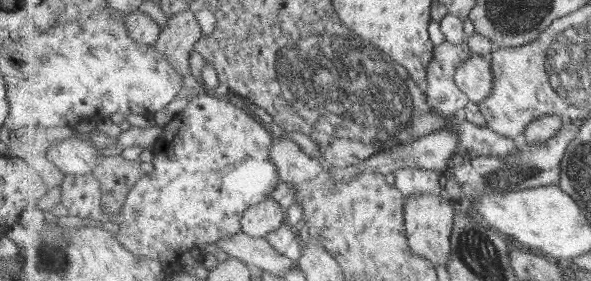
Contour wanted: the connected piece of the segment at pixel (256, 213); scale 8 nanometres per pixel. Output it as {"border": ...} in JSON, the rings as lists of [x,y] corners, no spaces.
{"border":[[[272,196],[250,207],[242,218],[243,231],[251,236],[267,237],[284,221],[284,209]]]}

